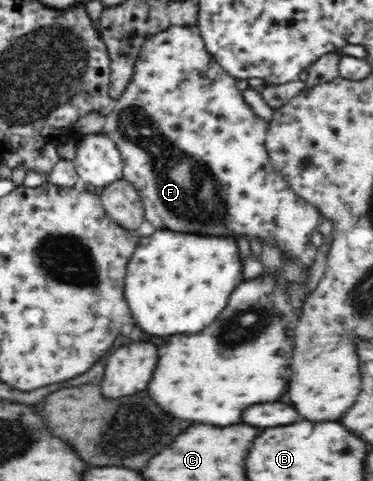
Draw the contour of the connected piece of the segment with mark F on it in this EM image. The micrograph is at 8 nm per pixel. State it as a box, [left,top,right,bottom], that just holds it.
[103,24,320,265]

